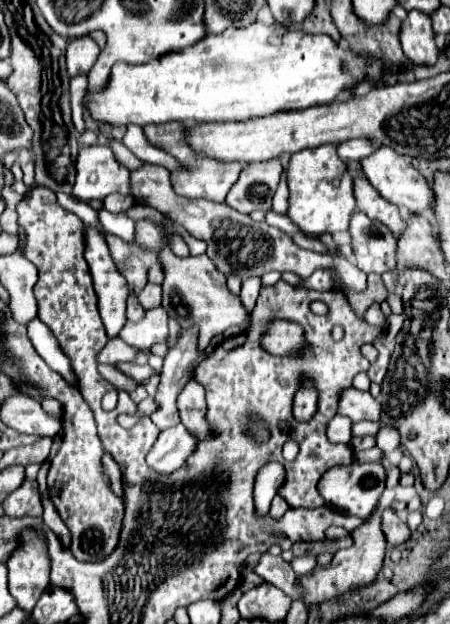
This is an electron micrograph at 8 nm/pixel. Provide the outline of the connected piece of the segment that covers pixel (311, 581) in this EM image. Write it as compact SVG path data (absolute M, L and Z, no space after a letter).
M376 510L376 516L372 516L372 520L366 520L366 524L362 524L360 528L356 528L352 532L352 538L354 538L354 544L350 548L338 550L334 554L332 562L326 568L316 566L312 570L312 574L308 574L308 576L300 576L298 578L292 572L292 566L282 560L282 556L270 556L270 554L262 554L260 564L256 566L256 574L262 576L266 582L274 584L276 588L280 588L294 602L302 600L308 608L320 606L324 602L340 598L342 594L346 594L346 592L350 592L354 588L370 586L376 580L376 576L378 576L380 568L382 568L382 560L384 560L384 552L386 552L386 540L384 540L382 528L380 528L378 510Z

